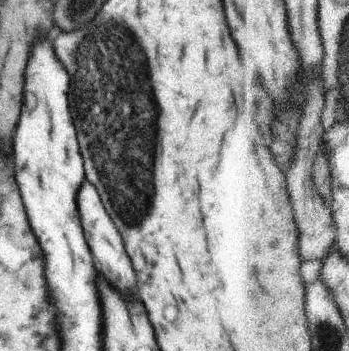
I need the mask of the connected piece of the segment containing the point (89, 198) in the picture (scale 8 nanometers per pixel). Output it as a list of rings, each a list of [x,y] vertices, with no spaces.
[[[82,182],[80,184],[80,190],[78,190],[78,212],[80,212],[80,218],[82,218],[82,226],[84,226],[84,234],[86,234],[86,242],[92,250],[92,258],[94,258],[94,266],[98,268],[100,274],[104,274],[108,278],[108,282],[112,286],[116,286],[122,294],[126,292],[134,292],[134,270],[132,270],[132,264],[130,264],[130,258],[124,250],[124,242],[122,242],[122,236],[120,232],[116,230],[112,218],[108,216],[108,212],[104,210],[102,202],[100,202],[100,196],[94,188],[94,184],[90,182]]]

